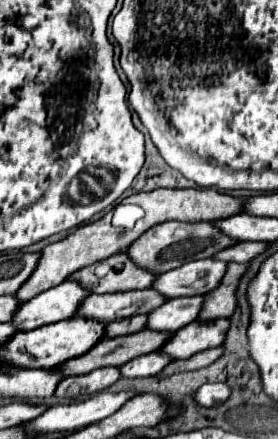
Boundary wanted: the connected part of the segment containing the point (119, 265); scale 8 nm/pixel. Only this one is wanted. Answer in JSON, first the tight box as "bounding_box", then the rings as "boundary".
{"bounding_box":[70,253,154,293],"boundary":[[[116,253],[108,257],[108,273],[98,277],[98,265],[90,265],[80,269],[78,273],[70,275],[72,279],[80,281],[92,293],[118,293],[118,291],[132,291],[132,289],[148,289],[154,283],[154,273],[146,273],[146,269],[138,269],[126,253]]]}

